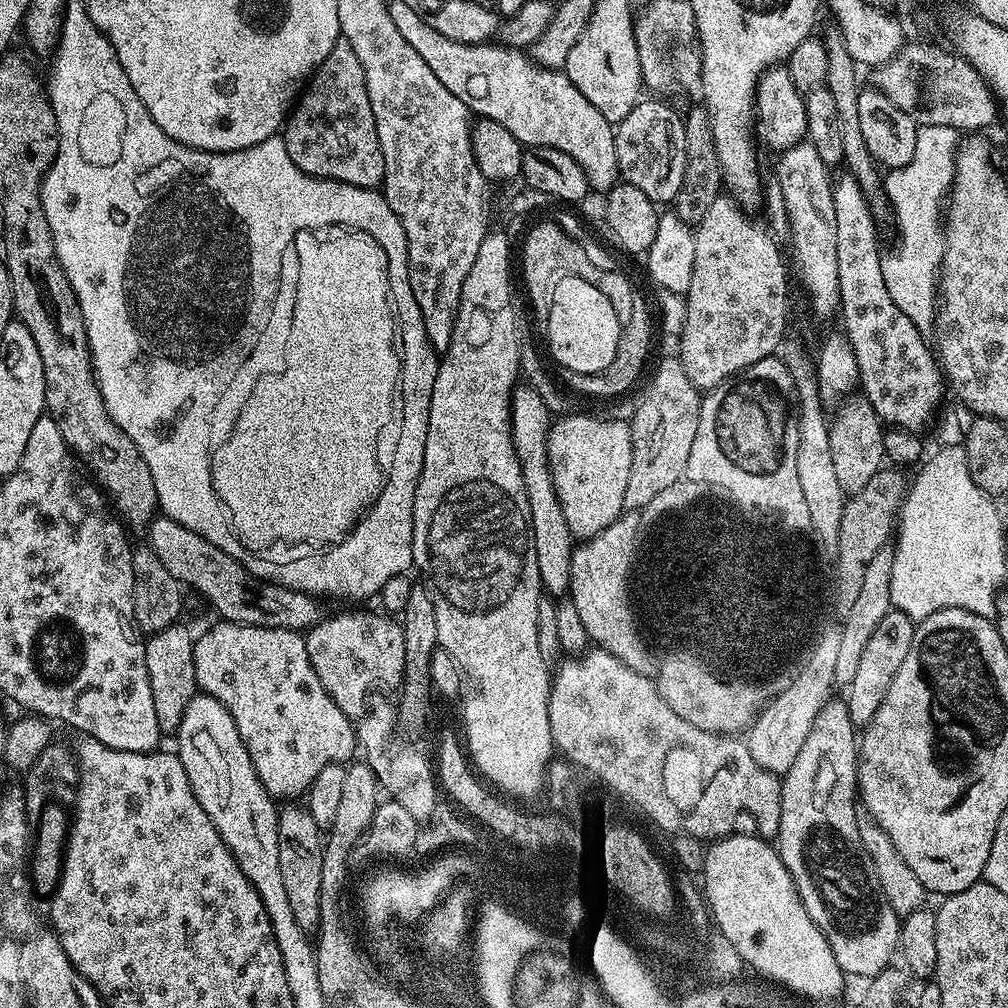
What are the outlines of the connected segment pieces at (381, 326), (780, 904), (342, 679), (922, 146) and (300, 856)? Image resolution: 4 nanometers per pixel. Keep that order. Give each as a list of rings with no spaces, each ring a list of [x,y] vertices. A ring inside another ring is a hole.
[[[331,224],[331,225],[330,225],[330,226],[326,226],[326,227],[325,227],[325,228],[306,228],[306,229],[304,229],[304,231],[303,231],[303,232],[299,232],[299,233],[298,233],[298,234],[297,234],[297,235],[296,235],[296,239],[295,239],[295,241],[294,241],[294,252],[295,252],[295,248],[296,248],[296,264],[294,264],[294,270],[295,270],[295,271],[296,271],[296,272],[297,272],[297,273],[298,273],[298,274],[299,274],[299,276],[300,276],[300,300],[296,300],[296,324],[292,324],[292,352],[288,352],[288,372],[284,372],[284,376],[280,376],[280,380],[268,380],[268,384],[260,384],[260,392],[250,392],[250,394],[251,394],[251,396],[252,396],[252,400],[248,400],[248,408],[244,408],[244,416],[238,416],[238,418],[237,418],[237,419],[236,419],[236,422],[235,422],[235,424],[234,424],[234,427],[235,427],[235,428],[236,428],[236,436],[232,436],[232,440],[228,440],[228,444],[224,444],[224,445],[223,445],[223,446],[216,446],[216,447],[215,447],[215,449],[214,449],[214,451],[213,451],[213,452],[212,452],[212,453],[211,453],[211,456],[210,456],[210,459],[211,459],[211,461],[212,461],[212,489],[213,489],[213,490],[215,490],[215,491],[216,491],[216,493],[217,493],[217,494],[218,494],[218,498],[219,498],[219,499],[220,499],[220,500],[221,500],[221,501],[222,501],[222,503],[224,503],[224,505],[225,505],[225,506],[226,506],[226,510],[230,510],[230,518],[231,518],[231,519],[232,519],[232,522],[231,522],[231,525],[232,525],[232,531],[233,531],[233,532],[235,532],[235,534],[236,534],[236,537],[238,537],[238,538],[239,538],[239,540],[241,540],[241,541],[242,541],[242,542],[243,542],[243,544],[245,544],[245,546],[247,546],[247,548],[249,548],[249,550],[251,550],[251,551],[252,551],[252,552],[254,552],[254,553],[257,553],[257,554],[260,554],[260,553],[263,553],[263,552],[264,552],[264,551],[265,551],[265,550],[268,550],[268,549],[264,549],[264,548],[268,548],[268,547],[270,547],[270,546],[271,546],[271,544],[276,544],[276,543],[278,543],[278,542],[279,542],[279,540],[293,540],[293,542],[294,542],[294,543],[296,543],[296,544],[324,544],[324,545],[323,545],[323,546],[331,546],[331,545],[333,545],[333,544],[338,544],[338,543],[340,543],[340,541],[341,541],[341,540],[343,540],[343,539],[344,539],[344,537],[345,537],[345,536],[347,536],[347,535],[348,535],[348,533],[349,533],[349,532],[351,532],[351,530],[352,530],[352,526],[353,526],[353,524],[355,524],[355,523],[356,523],[356,521],[357,521],[357,520],[359,520],[359,519],[360,519],[360,517],[361,517],[361,516],[363,516],[363,515],[364,515],[364,513],[365,513],[365,512],[367,512],[367,511],[368,511],[368,509],[369,509],[369,508],[371,508],[371,506],[372,506],[372,503],[374,503],[374,501],[375,501],[375,500],[376,500],[376,499],[377,499],[377,498],[378,498],[378,494],[379,494],[379,493],[380,493],[380,491],[381,491],[381,490],[382,490],[382,486],[383,486],[383,485],[384,485],[384,474],[385,474],[385,469],[384,469],[384,468],[383,468],[383,467],[382,467],[382,456],[381,456],[381,460],[380,460],[380,456],[379,456],[379,452],[380,452],[380,448],[379,448],[379,444],[380,444],[380,431],[382,431],[382,430],[383,430],[383,428],[384,428],[384,427],[386,427],[386,426],[387,426],[387,424],[388,424],[388,423],[390,423],[390,422],[391,422],[391,420],[392,420],[392,423],[393,423],[393,420],[394,420],[394,405],[395,405],[395,404],[396,404],[396,403],[397,403],[397,400],[398,400],[398,385],[399,385],[399,383],[400,383],[400,354],[399,354],[399,351],[398,351],[398,333],[397,333],[397,331],[396,331],[396,318],[395,318],[395,315],[394,315],[394,313],[393,313],[393,310],[392,310],[392,301],[391,301],[391,299],[390,299],[390,297],[389,297],[389,294],[388,294],[388,267],[387,267],[387,266],[386,266],[386,254],[385,254],[385,253],[384,253],[384,251],[383,251],[383,250],[382,250],[382,246],[378,246],[378,242],[374,242],[374,238],[370,238],[370,234],[366,234],[366,233],[365,233],[365,232],[359,232],[359,230],[358,230],[358,229],[357,229],[357,228],[343,228],[343,227],[342,227],[342,225],[341,225],[341,224]]]
[[[729,834],[707,845],[704,853],[704,896],[712,907],[712,916],[720,932],[732,943],[741,958],[753,968],[753,973],[791,988],[804,988],[822,1001],[828,1002],[844,988],[846,973],[840,969],[828,945],[828,939],[810,918],[806,906],[796,893],[794,882],[782,862],[779,851],[759,835],[737,836]]]
[[[346,612],[330,620],[324,618],[319,624],[307,629],[304,636],[306,654],[310,658],[310,666],[314,666],[314,674],[318,674],[318,682],[322,682],[326,694],[334,698],[334,706],[338,706],[338,710],[350,718],[359,718],[365,714],[364,703],[375,688],[399,689],[404,678],[404,632],[395,619],[379,615],[375,616],[372,612]]]
[[[919,125],[914,142],[914,158],[910,158],[906,166],[891,169],[882,180],[883,195],[885,197],[888,195],[888,204],[896,215],[896,245],[881,255],[882,278],[894,306],[898,306],[898,310],[902,310],[902,314],[906,314],[906,318],[910,318],[910,322],[923,334],[931,333],[936,322],[938,277],[940,264],[944,261],[946,201],[952,191],[956,174],[956,155],[962,144],[960,140],[962,140],[961,133],[954,131],[950,126]]]
[[[307,807],[279,809],[278,818],[278,863],[282,866],[282,883],[286,885],[286,895],[290,906],[294,910],[294,922],[305,930],[312,930],[320,922],[320,891],[322,890],[322,862],[324,861],[325,841],[322,839],[322,830],[308,813]]]

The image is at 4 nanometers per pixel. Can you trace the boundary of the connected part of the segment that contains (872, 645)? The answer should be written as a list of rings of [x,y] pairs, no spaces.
[[[895,610],[888,612],[882,622],[878,622],[874,634],[868,641],[858,662],[858,671],[854,674],[854,682],[846,685],[846,703],[850,722],[856,729],[867,728],[869,722],[878,714],[878,706],[882,706],[882,698],[890,690],[890,682],[894,682],[894,674],[902,667],[906,654],[910,654],[910,646],[914,642],[916,624],[909,616]]]

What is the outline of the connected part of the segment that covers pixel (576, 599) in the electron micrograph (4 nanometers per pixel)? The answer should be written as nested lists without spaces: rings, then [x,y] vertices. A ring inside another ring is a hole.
[[[625,511],[610,526],[606,526],[606,530],[587,537],[573,547],[570,599],[574,606],[578,606],[582,626],[586,626],[586,634],[595,647],[605,648],[614,654],[614,658],[626,662],[630,670],[652,677],[652,660],[648,660],[648,652],[644,652],[640,639],[636,640],[636,625],[631,622],[633,605],[622,594],[622,574],[632,567],[628,552],[632,552],[632,539],[638,523],[636,515],[635,511]]]

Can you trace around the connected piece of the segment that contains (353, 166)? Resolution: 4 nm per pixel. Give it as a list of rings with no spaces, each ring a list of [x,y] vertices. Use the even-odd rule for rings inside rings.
[[[343,38],[334,42],[334,50],[326,54],[301,91],[282,135],[290,162],[308,176],[373,190],[383,185],[384,159],[366,90],[366,74],[362,74],[362,62],[358,62],[358,54],[354,54],[350,42]]]

